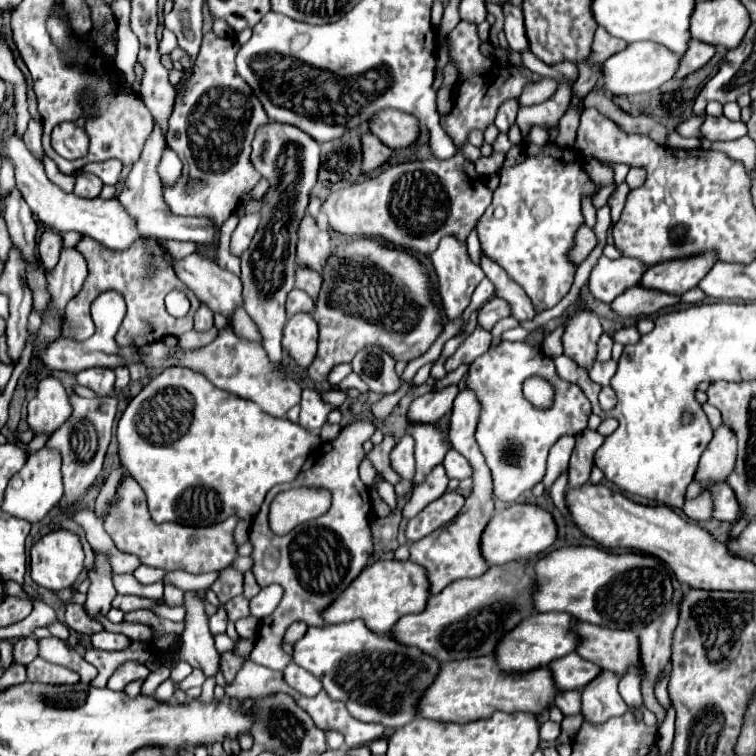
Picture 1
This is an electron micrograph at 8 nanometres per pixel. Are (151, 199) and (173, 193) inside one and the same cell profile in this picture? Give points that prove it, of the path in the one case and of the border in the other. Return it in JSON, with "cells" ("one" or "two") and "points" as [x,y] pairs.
{"cells":"two","points":[[163,185],[162,195],[172,213],[179,216],[211,217],[218,225],[222,225]]}

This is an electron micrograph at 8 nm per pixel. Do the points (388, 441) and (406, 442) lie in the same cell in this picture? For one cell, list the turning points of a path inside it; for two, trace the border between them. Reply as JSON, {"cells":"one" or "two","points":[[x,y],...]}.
{"cells":"two","points":[[396,442],[395,447],[391,450],[391,453],[389,454],[390,465],[391,468],[402,479]]}

